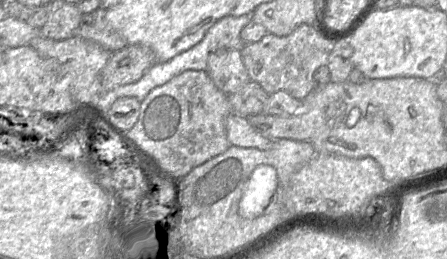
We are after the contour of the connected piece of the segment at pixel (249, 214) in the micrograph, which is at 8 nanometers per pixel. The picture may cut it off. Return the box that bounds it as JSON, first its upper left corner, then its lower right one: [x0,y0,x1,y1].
[239,165,278,219]

